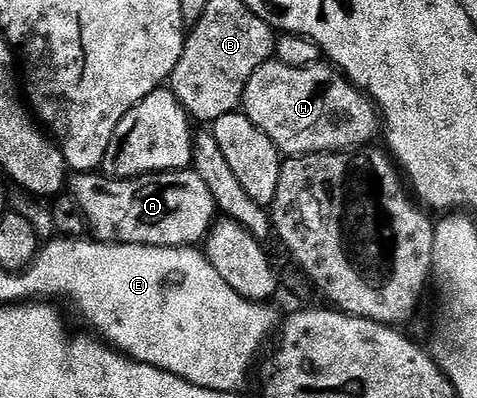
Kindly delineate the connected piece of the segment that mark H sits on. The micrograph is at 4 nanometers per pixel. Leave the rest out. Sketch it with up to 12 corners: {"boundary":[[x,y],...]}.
{"boundary":[[266,62],[243,112],[284,155],[377,140],[371,97],[339,69]]}

